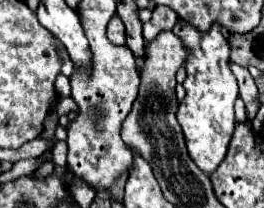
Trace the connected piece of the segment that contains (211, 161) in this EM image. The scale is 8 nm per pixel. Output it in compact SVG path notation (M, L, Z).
M177 19L173 33L179 35L179 39L187 49L187 61L185 61L187 79L183 81L187 95L183 101L179 101L177 121L183 129L189 157L199 165L201 171L209 175L223 161L235 127L233 103L239 95L239 89L237 89L237 79L229 69L229 39L219 23L211 25L207 33L199 33L183 19Z

